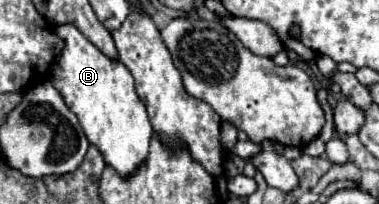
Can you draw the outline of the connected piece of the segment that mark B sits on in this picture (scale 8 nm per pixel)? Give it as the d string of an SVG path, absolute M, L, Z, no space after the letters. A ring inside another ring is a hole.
M59 25L55 33L65 39L63 53L51 65L51 83L63 95L67 107L77 115L81 129L91 145L95 145L105 161L123 179L129 179L147 161L153 129L145 105L135 93L131 73L121 61L103 55L89 43L77 27Z

